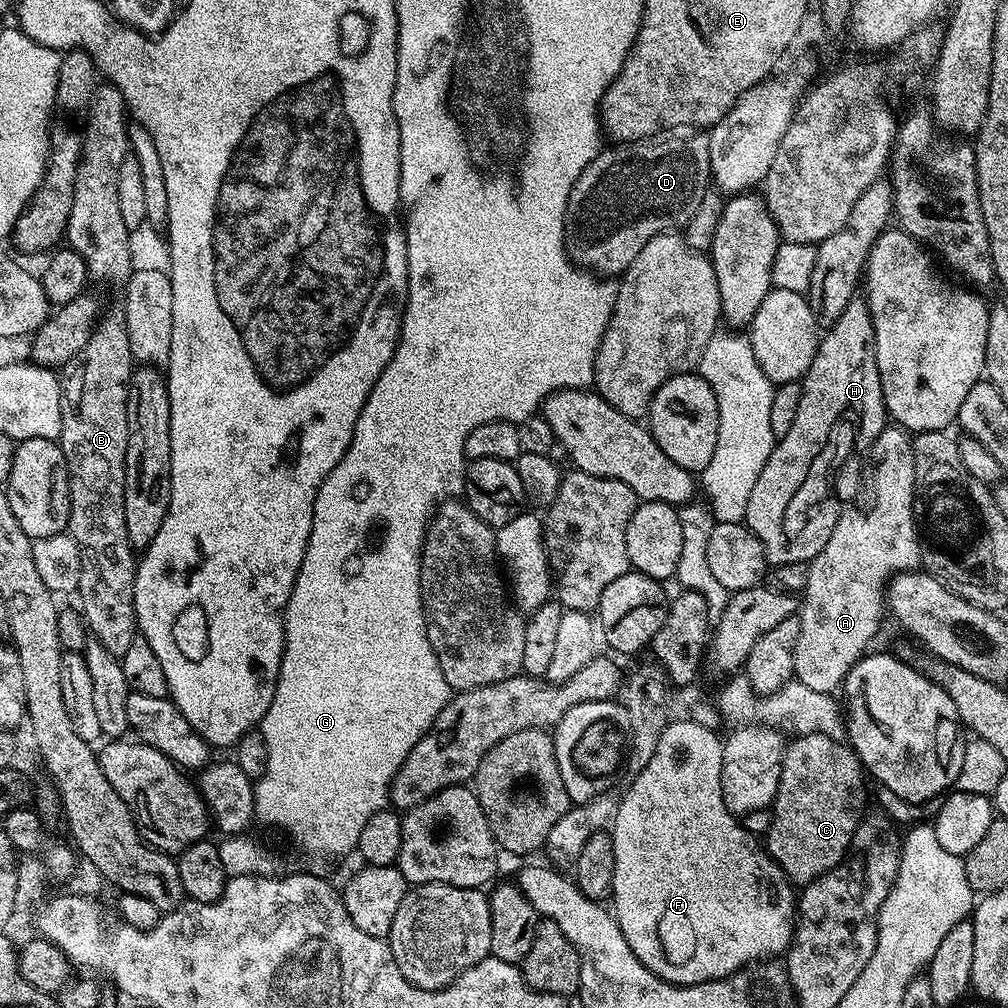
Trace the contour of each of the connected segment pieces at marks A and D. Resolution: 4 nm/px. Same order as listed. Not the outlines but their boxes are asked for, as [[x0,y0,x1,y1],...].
[[792,426,922,694],[564,128,712,278]]

